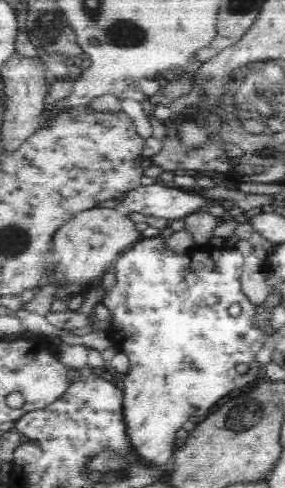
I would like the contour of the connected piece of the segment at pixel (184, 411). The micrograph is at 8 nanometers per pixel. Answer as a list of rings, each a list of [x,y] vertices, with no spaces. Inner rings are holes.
[[[161,235],[156,237],[142,238],[133,244],[130,244],[122,253],[116,256],[112,261],[114,265],[114,273],[116,274],[116,284],[105,292],[100,302],[104,305],[104,309],[110,313],[110,325],[107,328],[108,339],[117,352],[124,353],[128,357],[130,370],[129,373],[119,379],[120,387],[123,391],[124,414],[128,420],[128,432],[132,436],[134,446],[132,448],[132,456],[150,460],[153,465],[171,464],[174,456],[174,441],[176,441],[176,433],[192,416],[202,416],[208,413],[224,396],[234,389],[244,388],[250,381],[254,381],[263,373],[263,367],[254,361],[254,357],[260,352],[264,346],[268,334],[260,332],[256,328],[252,328],[249,323],[249,317],[254,313],[254,304],[250,303],[241,290],[240,278],[243,273],[245,258],[236,247],[232,245],[226,246],[218,242],[194,243],[186,251],[174,250],[168,242],[168,238]],[[232,303],[239,303],[241,306],[240,315],[233,317],[228,313],[228,307]],[[238,367],[246,367],[244,373],[238,371]]]

